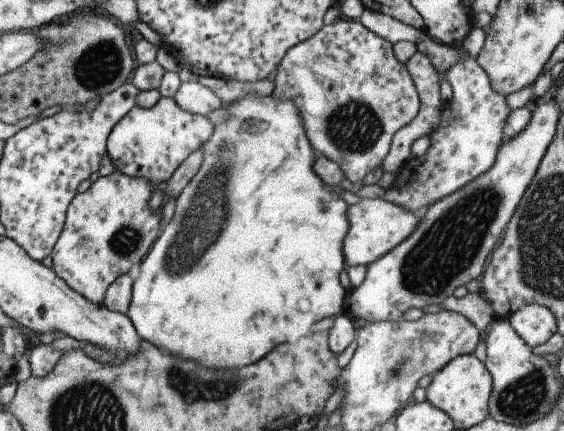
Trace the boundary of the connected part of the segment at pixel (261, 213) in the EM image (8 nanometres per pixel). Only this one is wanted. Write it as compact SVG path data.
M244 95L225 107L228 113L226 121L213 125L212 135L205 141L202 149L202 164L179 192L172 218L160 228L157 239L139 263L138 277L132 281L131 297L126 311L126 317L142 341L152 343L160 351L168 351L168 355L176 355L180 359L186 357L184 361L192 359L204 367L220 369L257 362L274 345L294 343L296 339L300 339L313 323L326 317L343 315L346 291L338 284L338 275L345 269L342 239L348 231L348 204L314 173L314 150L304 135L304 125L294 104L290 101L277 101L270 96Z

